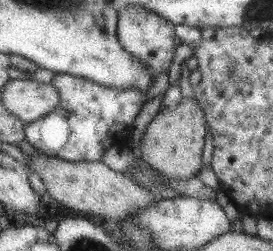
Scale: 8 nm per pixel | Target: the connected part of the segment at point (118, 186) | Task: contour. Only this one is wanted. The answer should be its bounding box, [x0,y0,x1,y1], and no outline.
[24,153,159,222]

